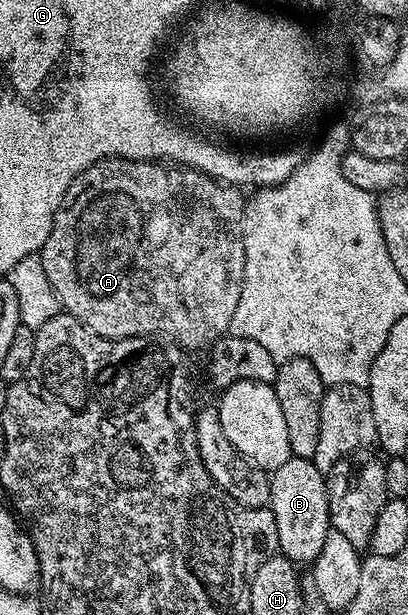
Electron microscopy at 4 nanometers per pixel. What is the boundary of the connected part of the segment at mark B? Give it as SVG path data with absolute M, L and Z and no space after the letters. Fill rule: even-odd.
M292 456L289 462L285 462L285 466L270 473L270 477L271 503L269 507L271 513L277 518L279 552L300 565L310 565L321 554L321 548L325 546L325 538L333 531L329 514L329 494L327 493L328 477L321 470L317 470L314 459L303 460L299 456Z

